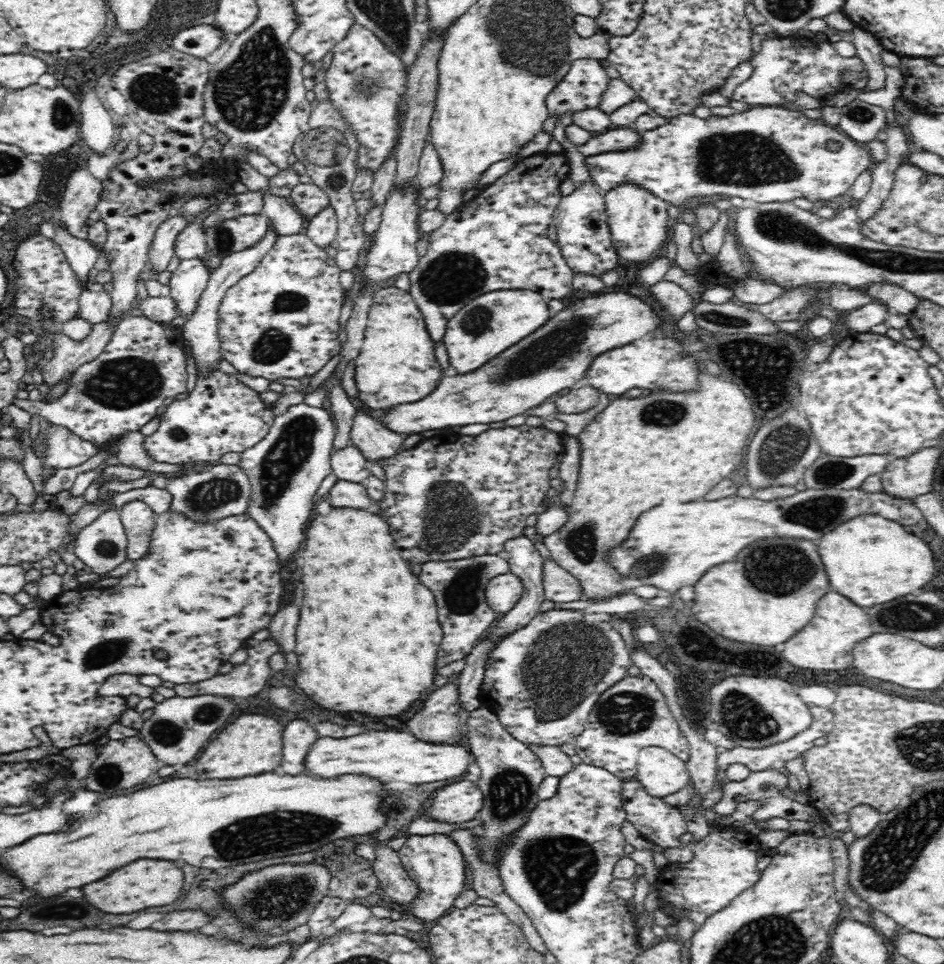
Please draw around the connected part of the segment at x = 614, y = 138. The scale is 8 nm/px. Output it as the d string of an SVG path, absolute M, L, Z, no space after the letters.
M632 127L615 128L604 133L595 134L584 146L577 146L586 155L604 152L626 152L638 148L642 142L642 135Z

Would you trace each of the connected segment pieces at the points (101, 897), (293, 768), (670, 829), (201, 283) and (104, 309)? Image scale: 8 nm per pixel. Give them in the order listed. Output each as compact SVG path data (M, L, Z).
M136 860L134 864L126 864L112 876L88 884L84 888L86 898L100 910L110 914L130 914L142 908L166 906L178 900L184 882L184 872L170 860Z
M292 720L284 728L284 750L282 750L282 768L286 774L296 776L304 772L302 760L312 746L312 742L318 740L316 730L306 720Z
M636 778L622 783L621 801L626 811L626 819L642 836L661 848L680 848L682 836L687 832L685 820L675 806L664 803L662 798L652 796Z
M188 260L182 261L166 289L166 293L173 297L175 311L182 318L192 316L198 300L209 282L211 269L206 261Z
M87 283L79 298L79 318L88 324L104 322L112 312L111 295L104 291L104 286L99 283Z

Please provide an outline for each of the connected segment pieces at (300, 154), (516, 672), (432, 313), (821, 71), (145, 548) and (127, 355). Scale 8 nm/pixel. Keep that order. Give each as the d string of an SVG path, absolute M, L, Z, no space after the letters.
M330 97L320 99L313 106L309 125L311 129L307 133L302 132L296 138L296 142L292 146L292 153L296 156L297 161L304 165L306 170L304 174L309 176L316 186L328 193L330 207L334 209L338 220L335 239L338 242L336 263L341 271L351 270L358 260L360 250L366 248L367 237L363 227L358 224L358 218L361 215L356 208L356 196L352 191L358 171L358 137L356 137L356 131L350 129L350 123L344 120L342 111L338 110Z
M552 609L539 613L531 622L506 633L491 644L484 659L479 701L492 710L500 725L528 747L560 748L585 730L586 720L602 692L614 686L630 666L629 648L613 626L614 615L575 609Z
M546 150L518 158L508 175L502 175L492 184L478 188L478 193L470 200L462 200L461 205L447 216L442 226L428 236L428 253L419 258L418 264L410 272L409 291L422 311L428 334L434 344L443 340L447 322L465 304L487 292L530 290L541 294L547 301L552 298L569 301L575 273L566 264L560 248L547 236L554 209L563 197L560 186L568 178L570 161L563 152L549 153Z
M797 33L790 37L763 40L760 52L753 56L751 62L753 73L736 88L732 99L752 106L782 105L792 107L796 100L795 92L797 90L803 90L820 100L825 98L827 94L842 92L848 88L841 81L842 71L850 69L864 72L865 70L860 57L844 58L834 50L832 43L828 40L805 41Z
M132 500L115 508L127 538L128 560L138 560L149 551L150 533L154 528L155 512L142 500Z
M128 316L116 326L116 332L104 353L71 374L65 386L65 393L51 401L14 397L11 404L26 412L40 414L51 424L67 428L82 440L100 448L117 441L128 432L140 431L150 419L160 414L167 401L185 395L187 378L186 345L181 332L171 329L168 323L158 324L144 316Z

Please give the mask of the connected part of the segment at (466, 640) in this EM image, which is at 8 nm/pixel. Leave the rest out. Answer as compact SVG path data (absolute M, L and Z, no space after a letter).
M472 555L450 561L428 562L422 566L420 582L434 592L443 637L436 656L436 668L462 660L485 637L499 616L486 602L486 585L496 576L509 573L504 555Z

